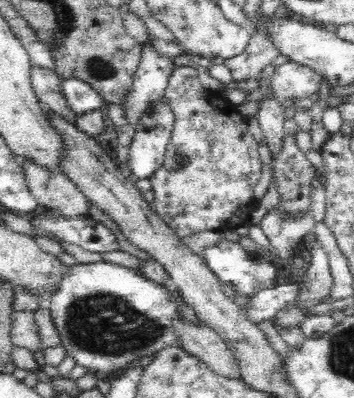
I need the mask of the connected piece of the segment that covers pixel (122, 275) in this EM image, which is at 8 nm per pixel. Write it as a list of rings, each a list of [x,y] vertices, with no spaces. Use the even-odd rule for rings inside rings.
[[[105,261],[78,264],[66,267],[63,277],[50,295],[48,303],[51,319],[55,323],[57,335],[65,355],[71,357],[77,365],[86,367],[89,372],[109,373],[123,369],[144,356],[154,355],[176,340],[171,322],[178,318],[175,296],[169,290],[171,285],[156,283],[143,277],[141,273],[126,266]]]

